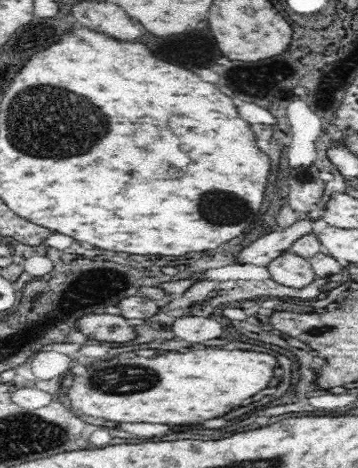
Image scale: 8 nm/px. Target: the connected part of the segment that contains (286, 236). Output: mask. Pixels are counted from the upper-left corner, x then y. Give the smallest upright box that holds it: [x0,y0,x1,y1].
[238,218,314,266]

